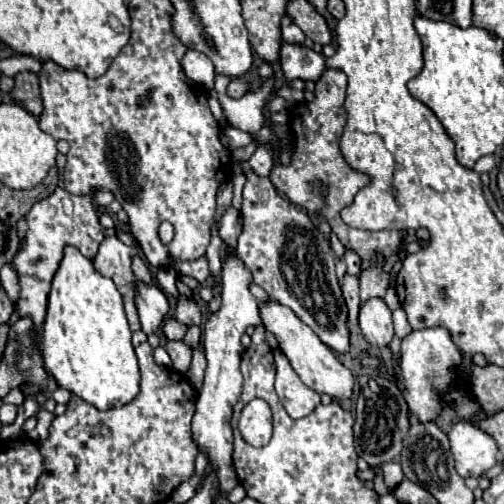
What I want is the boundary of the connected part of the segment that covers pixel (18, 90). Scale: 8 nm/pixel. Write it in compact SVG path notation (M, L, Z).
M31 72L15 76L15 88L13 88L13 98L21 100L23 106L33 114L39 116L43 110L43 100L39 92L39 78Z

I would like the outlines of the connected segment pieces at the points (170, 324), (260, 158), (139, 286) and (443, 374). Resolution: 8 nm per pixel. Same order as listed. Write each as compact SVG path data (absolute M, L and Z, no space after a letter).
M169 318L163 324L163 334L167 336L167 340L183 340L185 332L187 332L187 326L181 324L177 318Z
M257 146L253 156L249 158L249 166L259 174L259 176L269 176L271 168L275 166L273 154L265 146Z
M141 280L135 282L135 306L145 334L157 332L169 312L169 300L163 290L157 284L145 284Z
M435 326L435 328L413 330L409 336L401 340L401 372L405 380L403 396L411 412L419 416L419 420L427 422L437 418L439 410L443 408L439 392L447 388L447 384L451 384L451 380L455 378L455 368L459 364L461 364L461 354L447 328Z

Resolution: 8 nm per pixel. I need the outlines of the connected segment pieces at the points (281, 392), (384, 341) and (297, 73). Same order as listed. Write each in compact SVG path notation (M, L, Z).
M273 350L275 366L277 366L277 380L275 390L285 406L287 414L291 418L303 418L315 410L315 406L321 404L321 396L303 384L303 380L297 376L297 372L291 368L287 356L283 356L281 350Z
M369 298L361 304L359 326L369 344L379 348L389 346L393 338L393 318L383 298Z
M281 42L281 50L279 50L279 62L285 74L285 80L317 80L325 66L325 58L317 52L313 52L311 48L305 48L303 44L289 44L289 42Z

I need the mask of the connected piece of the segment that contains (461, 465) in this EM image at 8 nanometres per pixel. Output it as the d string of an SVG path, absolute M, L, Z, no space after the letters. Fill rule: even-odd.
M457 422L449 430L451 454L455 458L455 470L459 476L481 476L485 470L497 464L497 444L483 430L471 422Z

